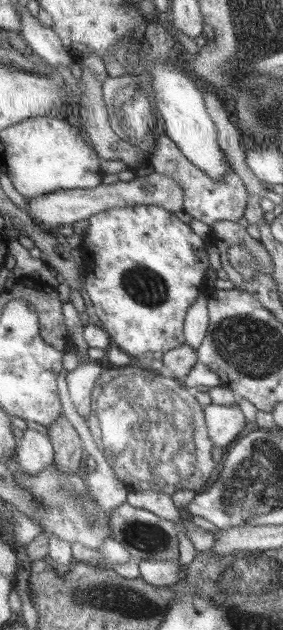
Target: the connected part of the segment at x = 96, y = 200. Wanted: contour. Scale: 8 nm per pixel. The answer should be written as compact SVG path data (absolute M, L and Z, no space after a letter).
M152 172L148 176L138 176L131 181L121 181L114 184L102 184L92 189L74 189L67 191L54 191L50 194L40 195L38 198L26 199L28 210L36 218L36 222L47 231L55 231L62 224L71 224L81 227L87 219L99 212L108 211L114 207L130 207L130 205L154 205L165 208L170 212L184 209L185 189L181 182L165 174Z

